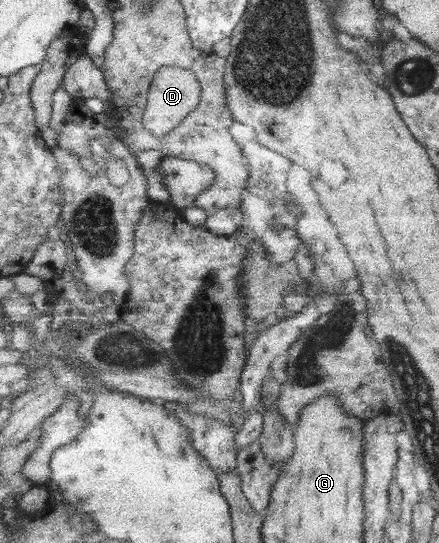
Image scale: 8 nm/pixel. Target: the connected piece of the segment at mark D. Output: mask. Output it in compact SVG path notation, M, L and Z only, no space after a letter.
M162 67L154 77L153 86L149 92L149 100L145 110L145 125L160 138L172 132L176 126L193 110L198 108L201 101L201 84L196 74L191 70L180 67Z

